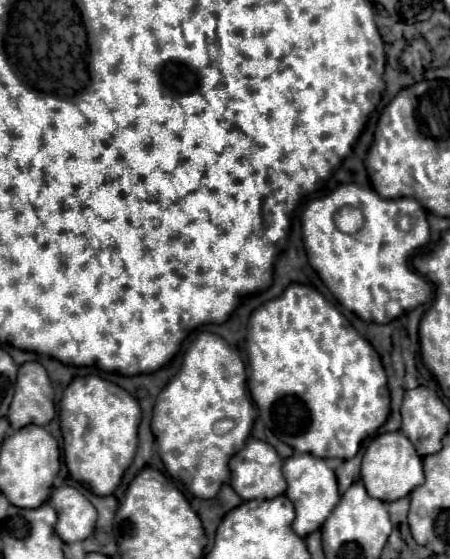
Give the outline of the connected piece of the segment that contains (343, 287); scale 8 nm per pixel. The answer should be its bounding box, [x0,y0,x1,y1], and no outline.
[302,183,432,324]

